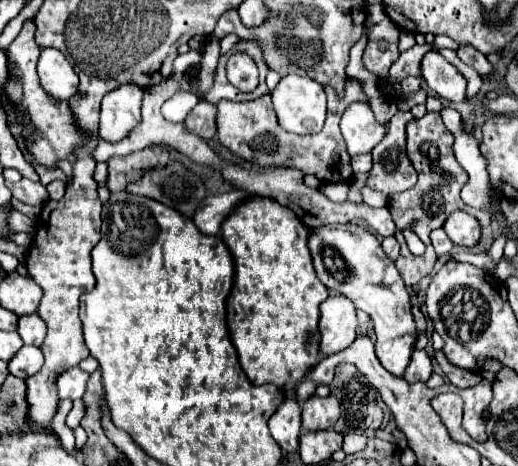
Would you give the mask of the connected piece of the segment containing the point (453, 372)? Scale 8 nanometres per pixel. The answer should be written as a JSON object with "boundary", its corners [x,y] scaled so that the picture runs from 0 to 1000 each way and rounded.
{"boundary":[[[853,751],[842,755],[842,773],[846,773],[849,790],[857,794],[857,803],[865,807],[865,815],[869,815],[876,828],[884,828],[884,833],[907,833],[907,828],[915,828],[915,824],[923,824],[923,820],[931,815],[927,803],[919,803],[919,807],[911,811],[911,798],[907,798],[907,794],[888,794],[884,785],[873,785],[873,781],[865,777],[865,768],[857,764]]]}

